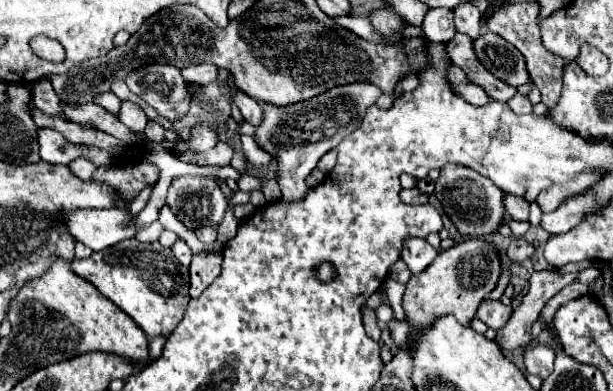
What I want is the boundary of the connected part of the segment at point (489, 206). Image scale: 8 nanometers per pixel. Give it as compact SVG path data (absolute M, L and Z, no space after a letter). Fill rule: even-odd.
M456 163L444 165L440 169L440 177L436 181L434 195L442 203L442 209L446 211L450 221L456 225L458 233L466 239L492 235L506 223L504 191L500 191L500 187L494 185L488 177L484 177L464 165L456 165Z

